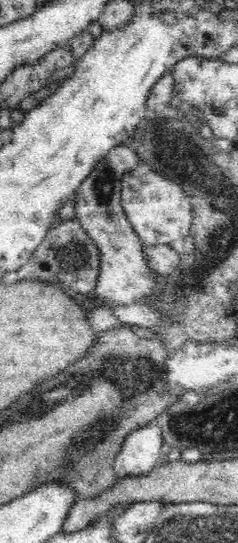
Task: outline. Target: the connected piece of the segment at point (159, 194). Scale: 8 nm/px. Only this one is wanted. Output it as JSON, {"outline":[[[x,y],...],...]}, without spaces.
{"outline":[[[143,162],[122,178],[121,205],[143,246],[170,246],[176,240],[188,238],[192,227],[192,200],[179,184],[162,178]]]}

